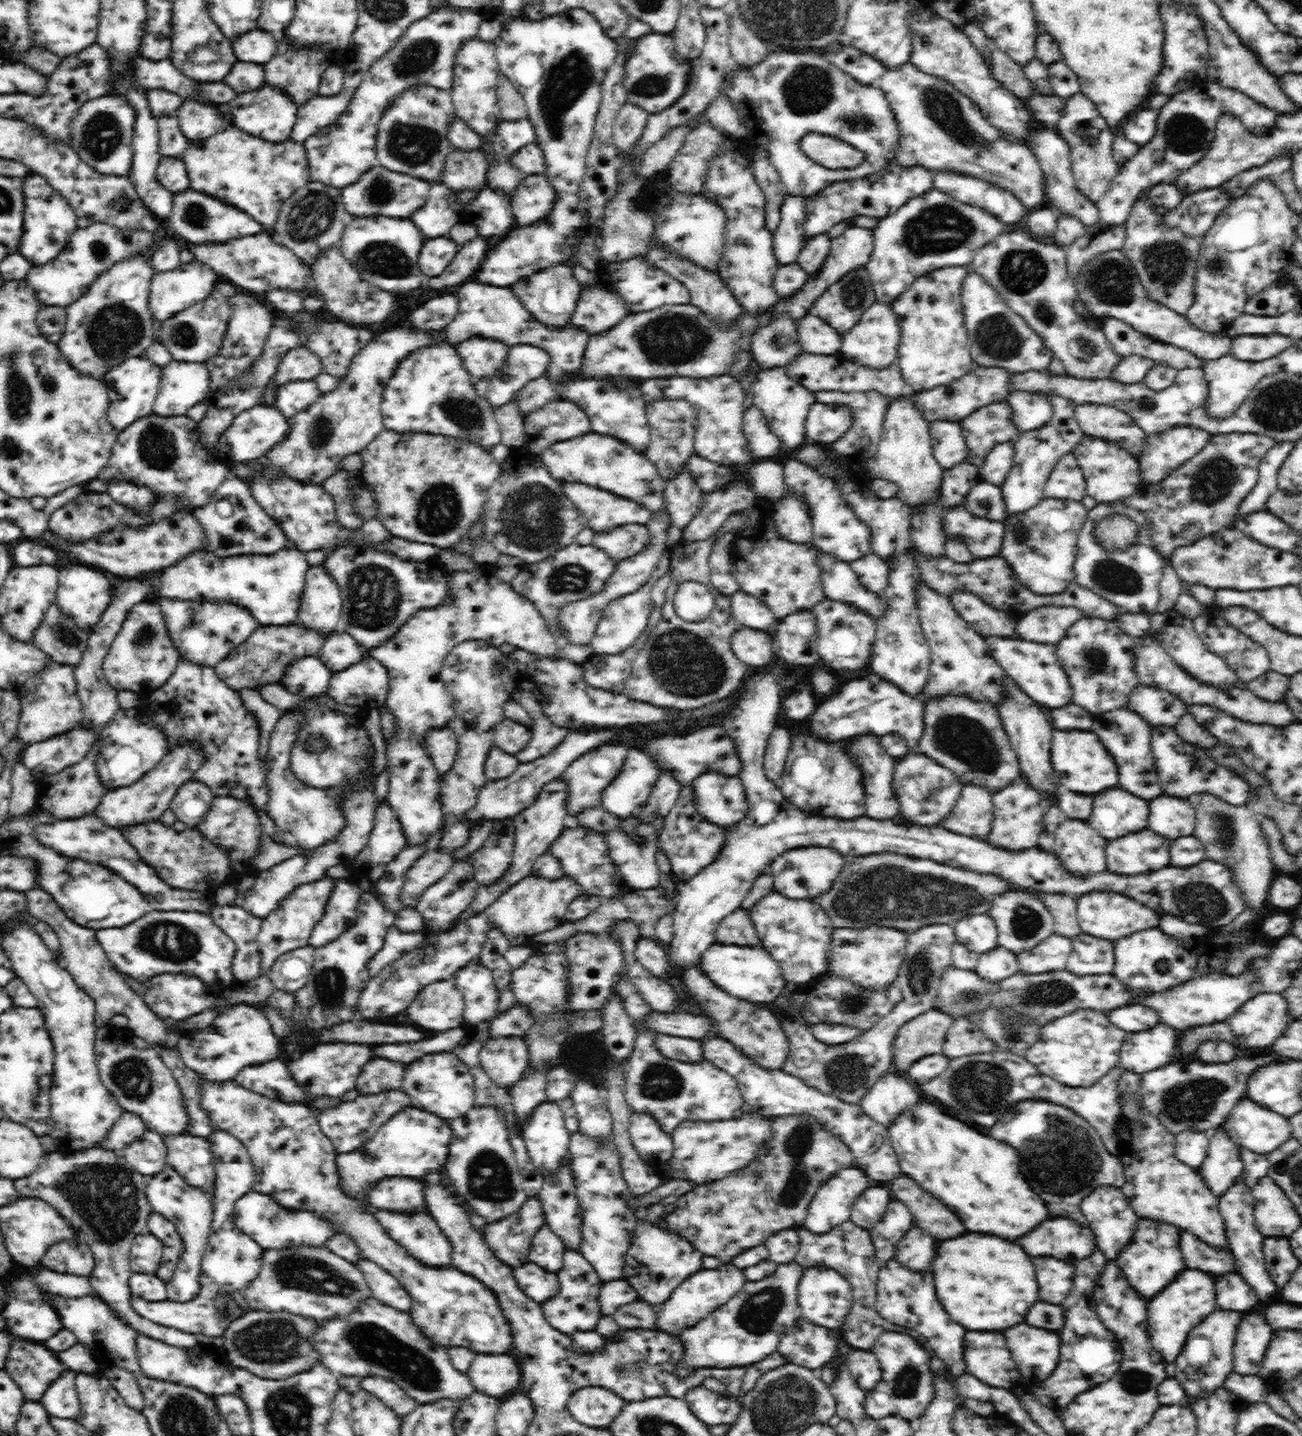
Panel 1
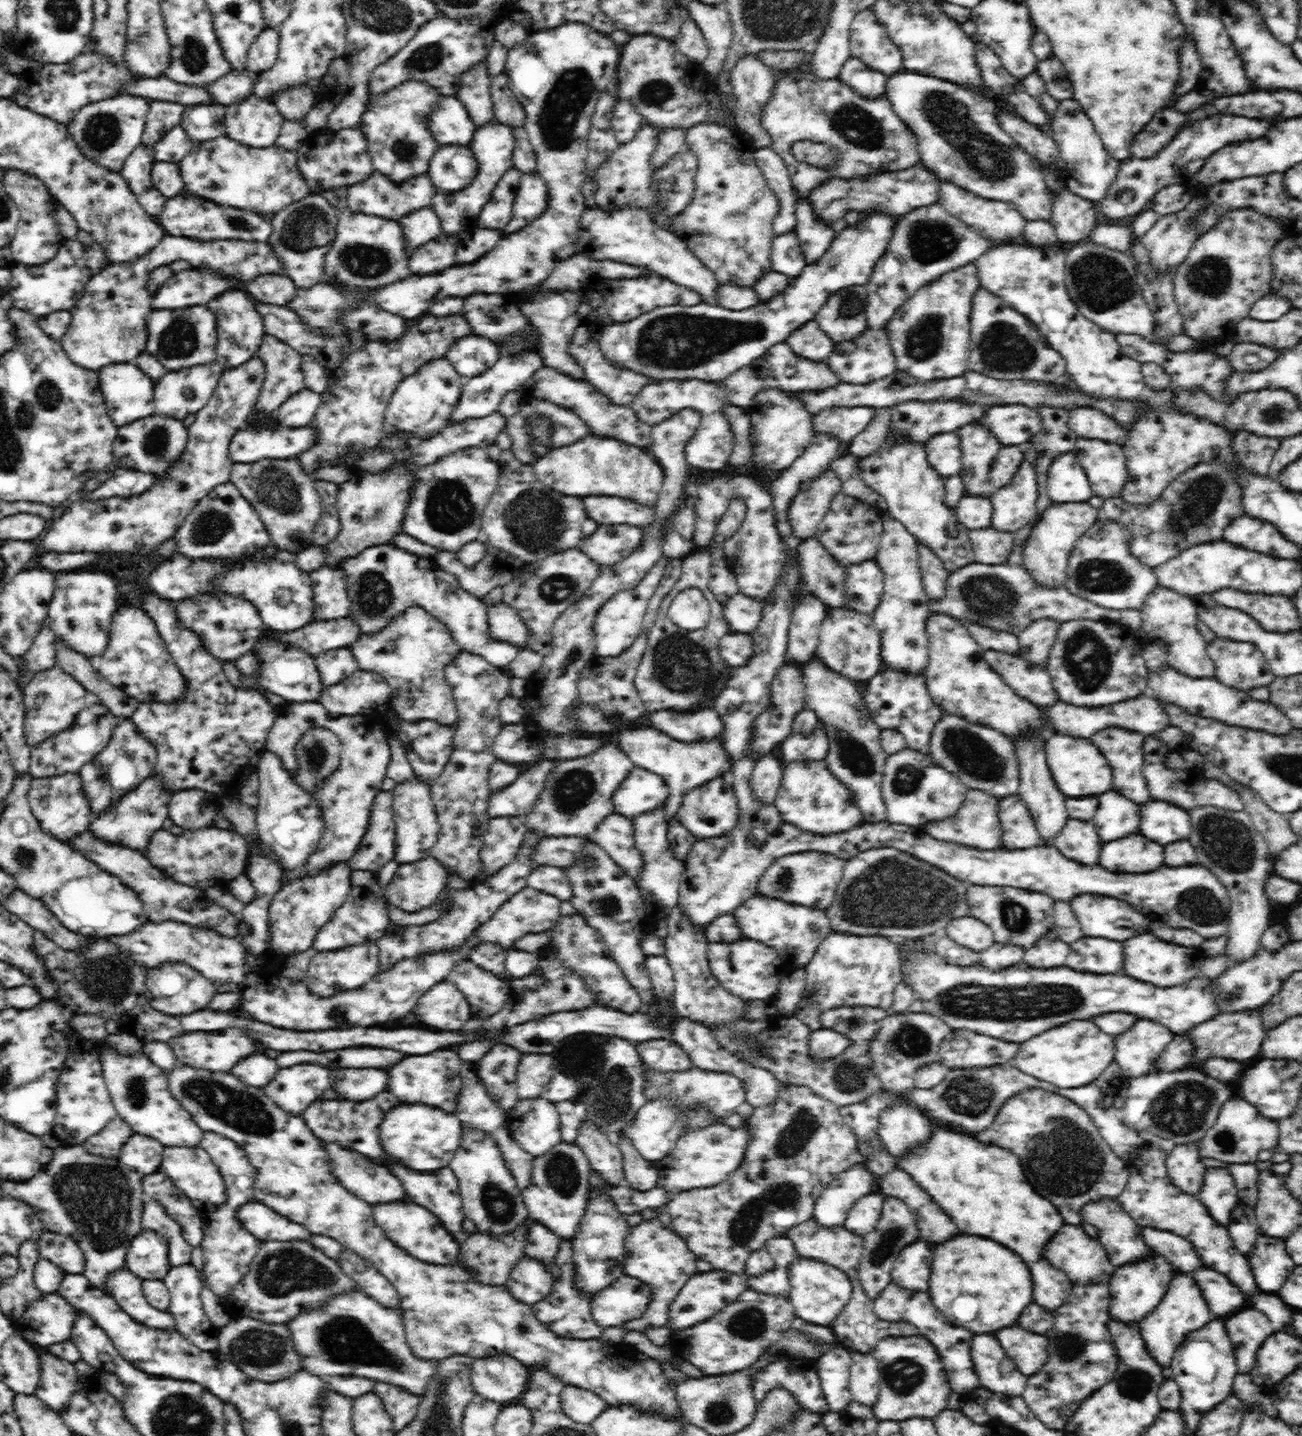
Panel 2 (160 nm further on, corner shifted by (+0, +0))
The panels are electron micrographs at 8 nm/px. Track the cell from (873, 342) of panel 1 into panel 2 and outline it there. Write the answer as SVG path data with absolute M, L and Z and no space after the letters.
M868 329L862 331L855 339L835 345L834 352L828 359L829 367L839 376L841 384L866 385L888 377L896 370L896 358L888 340L887 329Z

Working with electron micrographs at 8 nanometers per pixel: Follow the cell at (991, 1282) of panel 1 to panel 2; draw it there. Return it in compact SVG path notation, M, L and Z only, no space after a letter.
M956 1236L934 1248L930 1290L934 1306L944 1316L974 1334L988 1334L1012 1326L1032 1302L1032 1276L1018 1254L976 1236Z

